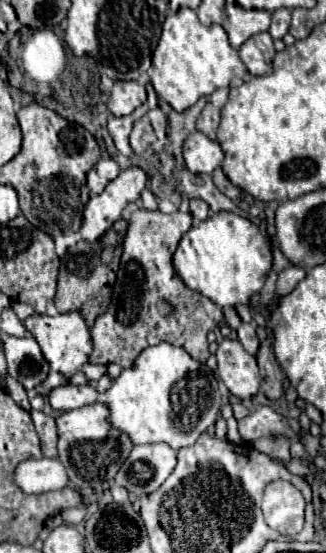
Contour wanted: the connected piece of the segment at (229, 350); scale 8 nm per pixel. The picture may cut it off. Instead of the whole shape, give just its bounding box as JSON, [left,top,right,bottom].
[217,338,259,400]

